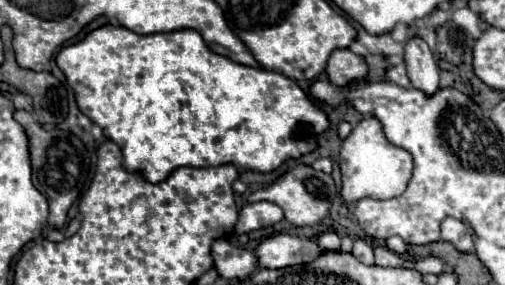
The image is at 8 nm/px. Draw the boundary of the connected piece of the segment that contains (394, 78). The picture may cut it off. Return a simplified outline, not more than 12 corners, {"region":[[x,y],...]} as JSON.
{"region":[[404,65],[388,69],[388,81],[410,89]]}

